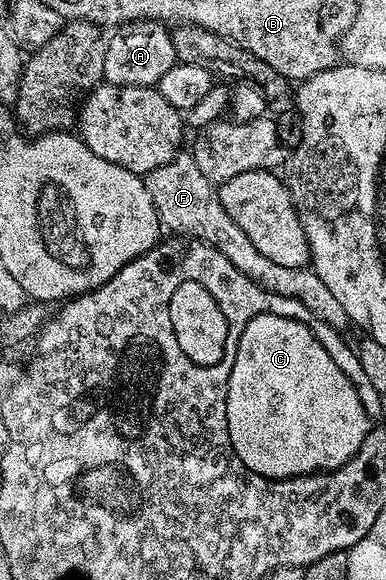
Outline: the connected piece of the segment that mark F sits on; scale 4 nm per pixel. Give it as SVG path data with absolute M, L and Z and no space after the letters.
M186 151L179 152L178 156L164 163L164 167L156 167L156 171L145 174L144 180L148 195L152 195L152 203L158 212L158 220L165 228L167 225L171 229L171 234L203 241L216 247L216 251L228 255L232 264L244 271L244 275L248 275L248 279L255 281L261 289L267 289L276 295L295 297L300 303L304 303L304 307L308 307L308 311L312 311L312 315L324 319L333 329L342 331L345 330L345 325L351 324L349 315L344 311L344 307L340 307L336 295L328 291L324 279L320 279L320 275L316 275L313 268L280 267L280 263L264 259L264 255L260 255L256 247L252 247L248 235L244 235L244 231L240 231L240 227L232 223L228 211L224 211L217 188L205 177L203 171L200 171L191 154L186 154Z

